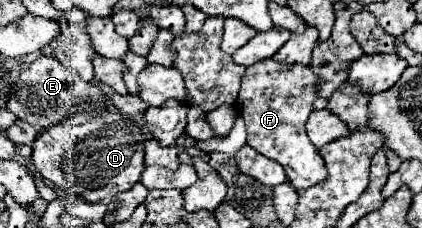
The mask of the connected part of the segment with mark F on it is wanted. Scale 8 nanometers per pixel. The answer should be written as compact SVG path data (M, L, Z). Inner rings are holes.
M272 57L262 59L250 67L242 77L238 95L240 115L248 129L248 145L258 153L282 163L288 181L300 191L326 179L328 169L320 151L306 135L306 121L318 99L318 77L310 65L280 63Z

